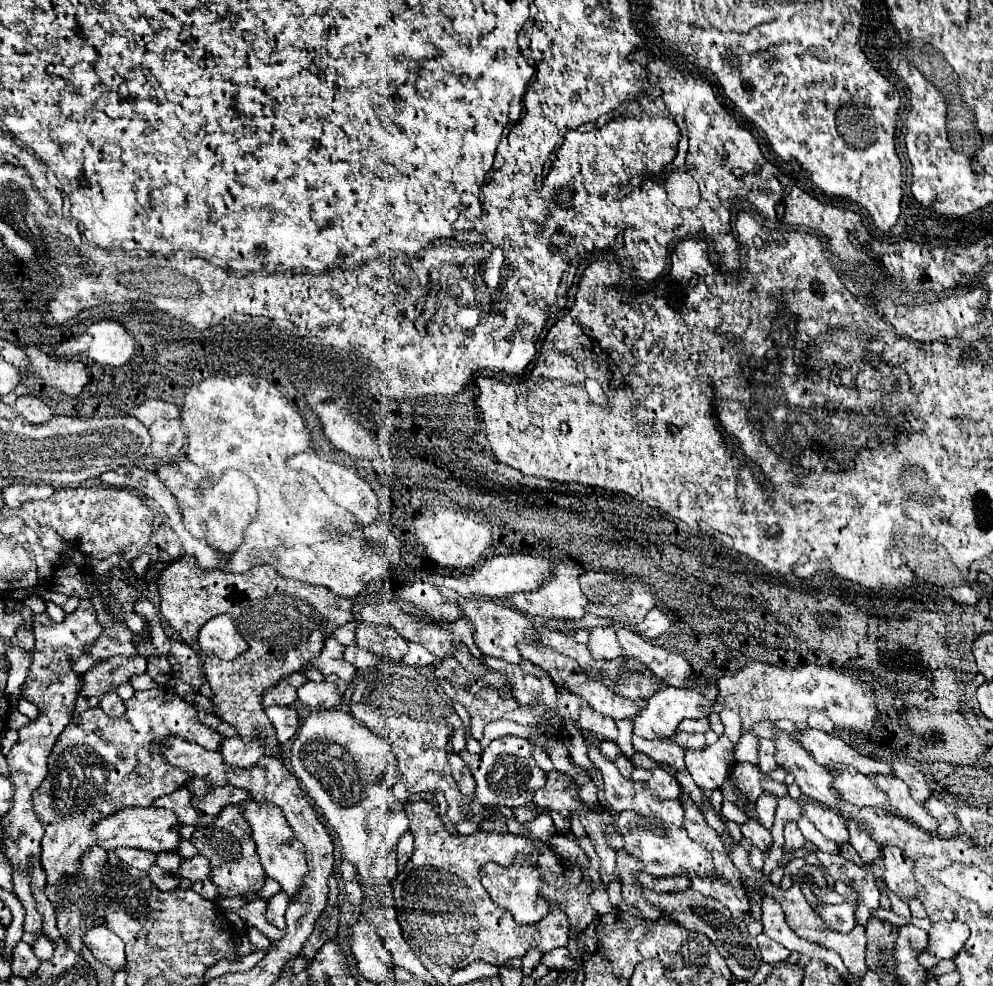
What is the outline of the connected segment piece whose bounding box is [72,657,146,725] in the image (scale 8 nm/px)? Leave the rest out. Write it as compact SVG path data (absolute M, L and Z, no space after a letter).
M110 657L102 665L96 665L94 669L86 671L82 675L82 691L76 701L76 711L72 715L72 723L80 721L80 713L86 709L92 709L100 703L102 695L108 691L114 691L120 683L126 683L134 673L146 671L146 659L144 657Z

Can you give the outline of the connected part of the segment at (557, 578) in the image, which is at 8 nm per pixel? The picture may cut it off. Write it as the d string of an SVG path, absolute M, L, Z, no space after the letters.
M558 563L554 567L554 579L546 581L538 591L528 593L516 593L510 597L514 607L526 615L532 617L544 617L544 619L582 619L586 613L586 595L580 587L580 575L584 571L578 565L572 563Z

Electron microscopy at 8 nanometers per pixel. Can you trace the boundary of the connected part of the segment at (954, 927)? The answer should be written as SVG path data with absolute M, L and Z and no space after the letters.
M938 921L932 925L928 937L928 947L924 953L920 953L920 963L928 967L928 957L934 959L934 963L942 959L954 959L956 953L962 949L964 939L968 939L970 931L966 923L960 921Z

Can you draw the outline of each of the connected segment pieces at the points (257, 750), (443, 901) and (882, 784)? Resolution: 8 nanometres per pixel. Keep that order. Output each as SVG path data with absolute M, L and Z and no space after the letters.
M239 736L225 738L220 745L220 753L226 765L232 767L252 767L262 755L266 755L266 743L260 737L252 741L242 741Z
M426 801L406 803L404 811L406 811L406 817L410 819L410 831L414 835L414 853L406 863L406 867L400 871L398 879L394 881L394 903L396 903L398 923L402 927L402 933L422 963L436 963L436 957L450 957L450 963L456 963L458 959L460 959L458 963L470 963L474 959L482 959L492 965L502 965L512 957L524 957L524 953L532 947L542 953L548 953L556 947L566 947L570 923L566 913L558 905L552 905L550 913L542 921L534 925L520 925L512 919L510 913L502 913L498 905L494 905L488 899L484 887L480 887L480 867L484 863L494 861L494 863L508 865L510 863L508 857L512 857L512 861L516 857L528 857L540 847L536 845L536 841L514 833L498 835L498 833L476 831L470 835L454 835L448 831L444 821L436 815L436 809Z
M876 775L874 781L890 797L890 805L892 805L894 813L912 821L920 829L936 833L938 821L924 809L922 803L916 803L912 799L910 789L908 789L908 785L904 785L904 781L900 781L898 777L884 777L884 775Z

